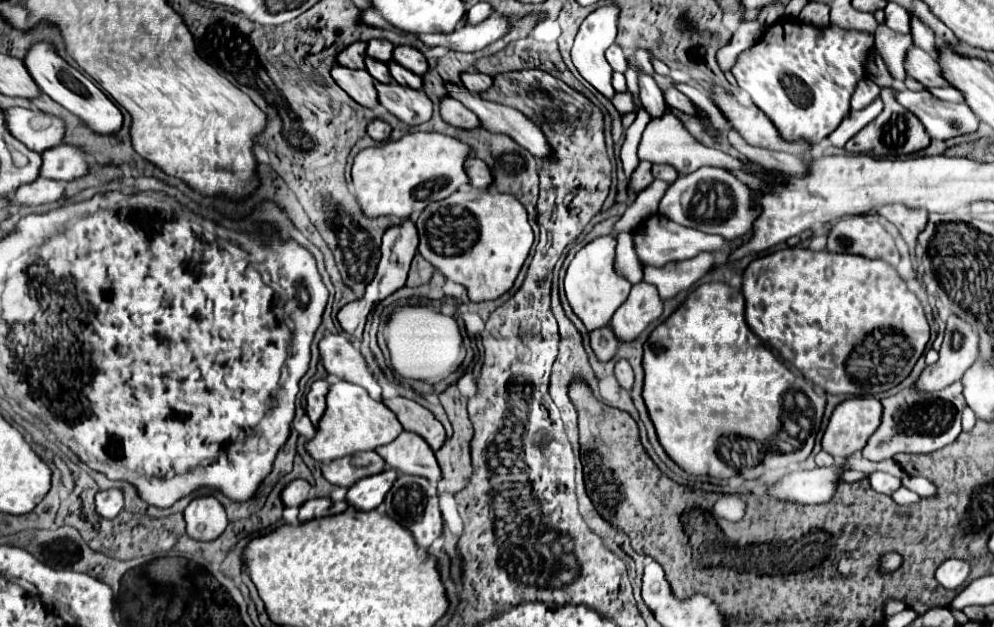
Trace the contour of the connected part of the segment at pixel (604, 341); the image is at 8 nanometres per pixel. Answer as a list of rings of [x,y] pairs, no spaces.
[[[606,325],[604,329],[590,333],[590,345],[600,361],[608,361],[618,349],[618,339],[614,339],[614,331],[610,331],[610,325]]]

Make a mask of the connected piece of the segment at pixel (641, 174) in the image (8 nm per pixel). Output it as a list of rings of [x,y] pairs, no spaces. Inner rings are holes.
[[[640,161],[638,169],[634,171],[632,175],[632,183],[630,183],[630,189],[634,189],[636,193],[640,193],[642,189],[646,189],[650,183],[654,181],[654,175],[650,171],[650,165],[646,161]]]

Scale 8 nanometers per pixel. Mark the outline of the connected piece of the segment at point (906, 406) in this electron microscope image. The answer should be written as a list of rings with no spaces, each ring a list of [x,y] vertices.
[[[960,381],[934,393],[916,393],[912,387],[882,399],[882,425],[870,437],[862,455],[874,461],[894,457],[896,453],[932,453],[950,445],[962,432],[961,415],[966,402]]]

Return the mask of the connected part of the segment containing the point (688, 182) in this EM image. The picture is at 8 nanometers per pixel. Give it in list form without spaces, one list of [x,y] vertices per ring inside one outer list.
[[[700,167],[694,173],[680,175],[668,187],[666,195],[660,201],[660,215],[666,215],[680,225],[696,227],[704,233],[720,233],[726,239],[734,239],[752,229],[754,219],[758,219],[760,213],[760,207],[756,203],[756,199],[760,197],[760,191],[744,185],[730,171],[720,167]]]

